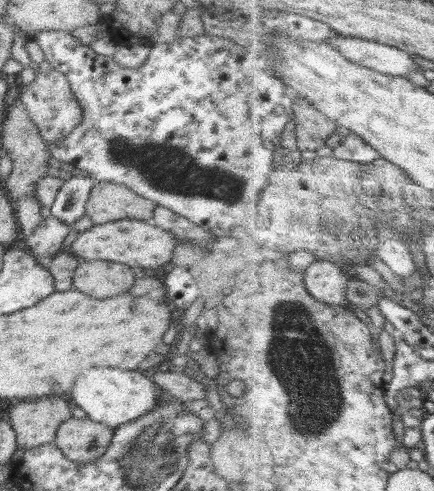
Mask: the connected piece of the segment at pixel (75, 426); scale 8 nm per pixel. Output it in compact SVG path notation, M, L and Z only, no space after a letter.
M88 418L62 421L53 444L71 461L89 463L99 459L112 440L114 428Z

